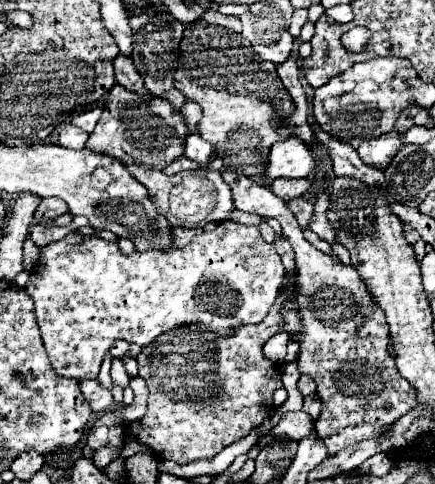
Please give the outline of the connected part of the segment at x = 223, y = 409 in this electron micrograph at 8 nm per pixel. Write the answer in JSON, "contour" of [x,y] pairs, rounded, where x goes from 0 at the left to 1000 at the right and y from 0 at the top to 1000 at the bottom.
{"contour":[[[634,488],[630,508],[653,541],[662,587],[648,595],[644,612],[634,616],[630,632],[621,636],[621,645],[602,669],[556,674],[533,694],[520,694],[520,698],[483,690],[483,686],[464,686],[446,669],[414,674],[409,682],[368,690],[345,715],[331,715],[326,727],[313,736],[322,777],[336,785],[336,798],[345,806],[340,847],[326,864],[331,888],[317,897],[317,909],[331,913],[340,926],[349,926],[349,934],[363,938],[363,946],[400,950],[409,959],[432,959],[441,950],[487,950],[510,926],[570,901],[570,893],[579,884],[598,880],[611,868],[611,860],[621,855],[621,847],[630,839],[625,814],[634,802],[648,802],[648,789],[644,789],[639,756],[607,736],[602,719],[621,694],[630,694],[639,682],[653,678],[653,657],[648,657],[644,640],[667,620],[667,607],[671,607],[667,587],[680,583],[676,521],[671,521],[662,496],[653,488]]]}

